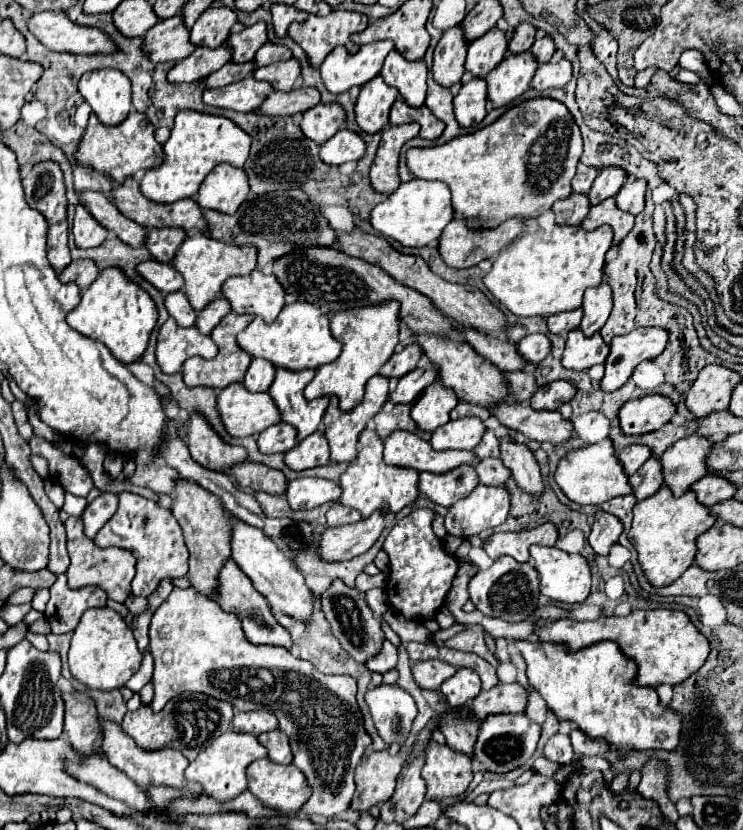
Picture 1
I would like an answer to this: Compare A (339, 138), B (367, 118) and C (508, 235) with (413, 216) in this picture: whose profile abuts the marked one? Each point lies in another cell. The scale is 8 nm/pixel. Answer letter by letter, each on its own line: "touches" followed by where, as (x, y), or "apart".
A: apart
B: apart
C: touches (446, 225)

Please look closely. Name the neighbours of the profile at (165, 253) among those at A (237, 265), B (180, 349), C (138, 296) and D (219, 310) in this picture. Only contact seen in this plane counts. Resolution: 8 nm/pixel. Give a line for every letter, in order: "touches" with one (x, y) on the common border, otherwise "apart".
A: touches (178, 248)
B: apart
C: apart
D: apart

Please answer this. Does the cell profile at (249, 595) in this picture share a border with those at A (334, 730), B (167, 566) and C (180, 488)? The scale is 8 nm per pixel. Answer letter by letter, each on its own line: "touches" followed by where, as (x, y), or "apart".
A: touches (243, 628)
B: apart
C: touches (217, 576)

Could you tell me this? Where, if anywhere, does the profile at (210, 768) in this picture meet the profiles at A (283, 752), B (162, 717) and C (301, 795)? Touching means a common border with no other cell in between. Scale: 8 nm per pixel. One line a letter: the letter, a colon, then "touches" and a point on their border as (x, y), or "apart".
A: touches (263, 745)
B: touches (209, 744)
C: touches (246, 769)

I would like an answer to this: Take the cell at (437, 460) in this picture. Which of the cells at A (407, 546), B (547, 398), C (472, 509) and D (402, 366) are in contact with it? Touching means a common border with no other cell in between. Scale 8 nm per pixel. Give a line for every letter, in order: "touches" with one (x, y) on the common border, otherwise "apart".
A: apart
B: apart
C: apart
D: apart

